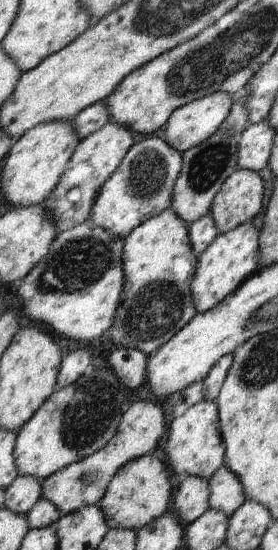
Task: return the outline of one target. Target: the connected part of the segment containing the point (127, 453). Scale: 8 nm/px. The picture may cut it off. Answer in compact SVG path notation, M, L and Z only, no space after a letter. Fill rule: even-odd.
M152 402L132 404L122 416L116 434L104 447L90 456L65 466L41 481L41 498L56 505L63 516L76 512L83 506L96 505L102 500L110 481L120 468L126 463L156 452L155 448L158 446L160 438L164 436L164 430L166 430L166 420L164 420L162 410L156 404L152 404Z

